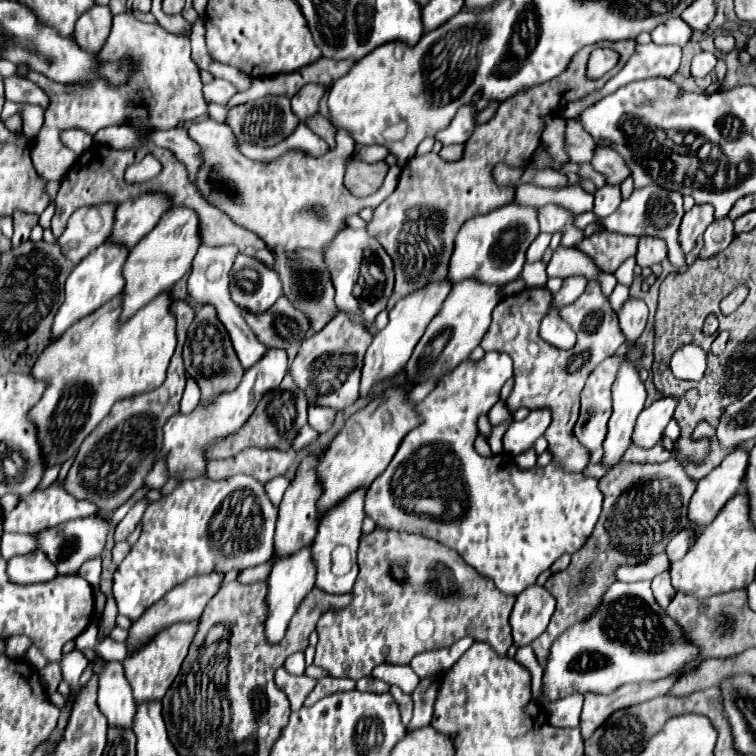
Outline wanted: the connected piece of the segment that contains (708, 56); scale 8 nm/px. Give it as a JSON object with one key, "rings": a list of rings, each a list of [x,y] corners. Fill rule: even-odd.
{"rings":[[[700,52],[692,58],[692,76],[702,78],[708,76],[718,64],[718,56],[714,52]]]}

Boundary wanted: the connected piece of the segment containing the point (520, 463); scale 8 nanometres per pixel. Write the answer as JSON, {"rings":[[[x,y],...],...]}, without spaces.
{"rings":[[[530,448],[530,450],[522,452],[522,454],[518,454],[518,456],[514,458],[514,462],[516,462],[516,466],[522,468],[522,470],[532,468],[532,466],[536,464],[536,452],[534,452],[534,448]]]}

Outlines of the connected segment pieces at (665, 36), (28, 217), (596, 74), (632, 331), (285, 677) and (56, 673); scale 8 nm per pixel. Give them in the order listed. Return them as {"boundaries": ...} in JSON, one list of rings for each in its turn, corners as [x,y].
{"boundaries":[[[[672,18],[664,24],[660,24],[656,30],[652,30],[652,42],[654,44],[676,44],[684,48],[692,38],[692,28],[682,18]]],[[[16,210],[14,212],[14,236],[12,236],[12,244],[20,244],[22,240],[28,240],[28,234],[32,230],[32,226],[38,224],[38,214],[26,214]]],[[[598,48],[598,50],[594,50],[590,54],[590,60],[588,60],[588,76],[590,78],[600,78],[616,62],[618,62],[618,56],[616,56],[614,50],[610,50],[610,48]]],[[[628,298],[620,312],[618,312],[618,318],[620,318],[620,328],[624,330],[626,338],[630,342],[638,340],[638,336],[642,334],[644,326],[646,326],[646,320],[648,320],[648,306],[644,300],[640,298]]],[[[278,668],[276,670],[276,684],[278,684],[278,688],[282,688],[286,692],[292,712],[298,712],[304,704],[304,698],[312,692],[316,680],[312,680],[308,676],[292,676],[284,668]]],[[[59,662],[49,663],[41,672],[40,672],[40,682],[44,692],[47,695],[51,695],[55,691],[62,681],[62,673]]]]}

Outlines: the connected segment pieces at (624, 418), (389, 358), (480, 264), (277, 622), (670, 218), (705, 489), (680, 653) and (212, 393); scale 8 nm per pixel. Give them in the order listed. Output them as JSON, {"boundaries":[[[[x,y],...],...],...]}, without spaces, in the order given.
{"boundaries":[[[[622,364],[618,378],[612,386],[612,416],[608,422],[608,436],[604,440],[604,456],[600,460],[602,466],[612,468],[624,456],[624,452],[632,444],[632,432],[636,426],[636,418],[646,402],[646,388],[638,378],[638,370],[634,364]]],[[[444,280],[444,282],[432,282],[426,288],[422,288],[420,292],[414,292],[412,296],[406,296],[404,300],[398,300],[398,304],[390,310],[390,322],[386,324],[384,330],[380,330],[374,336],[374,342],[366,350],[364,368],[362,368],[362,382],[360,382],[360,392],[358,392],[360,398],[368,396],[368,392],[376,384],[394,378],[404,368],[404,364],[410,360],[410,356],[414,352],[414,346],[418,344],[420,336],[424,334],[424,328],[428,326],[428,322],[432,320],[432,316],[440,310],[440,304],[448,296],[450,288],[452,286],[448,284],[448,280]]],[[[516,202],[498,208],[496,212],[470,218],[456,236],[456,254],[452,254],[448,272],[450,284],[462,280],[480,280],[484,284],[514,282],[526,262],[526,250],[538,234],[540,226],[536,220],[536,208],[518,206]]],[[[302,548],[294,556],[278,560],[274,564],[274,568],[270,572],[270,578],[268,578],[268,598],[266,598],[268,612],[266,612],[266,622],[264,622],[264,634],[266,634],[266,640],[270,644],[278,644],[284,638],[292,616],[296,614],[300,602],[306,598],[306,594],[312,588],[314,588],[314,568],[312,568],[308,548]]],[[[650,184],[646,188],[636,188],[630,198],[622,200],[620,208],[610,214],[604,222],[600,222],[602,226],[606,226],[606,230],[610,232],[620,232],[620,234],[632,234],[632,236],[642,236],[642,234],[656,234],[662,236],[668,244],[676,244],[678,238],[678,226],[680,220],[684,216],[682,210],[682,196],[678,192],[660,188],[656,184]]],[[[734,450],[722,460],[720,466],[698,482],[688,504],[688,524],[696,526],[696,536],[700,536],[702,528],[706,528],[718,516],[724,504],[740,492],[746,466],[748,454]]],[[[614,582],[604,594],[604,604],[592,614],[586,622],[574,624],[568,632],[564,632],[550,648],[548,664],[544,668],[544,694],[550,700],[570,696],[574,692],[614,692],[622,684],[644,682],[668,676],[672,672],[686,674],[698,666],[698,650],[692,644],[686,644],[680,628],[670,620],[670,616],[658,606],[652,596],[650,582]]],[[[210,304],[202,306],[200,312],[196,314],[194,322],[188,328],[188,338],[184,344],[184,366],[188,376],[192,376],[200,390],[202,390],[202,402],[210,402],[212,398],[224,394],[224,392],[232,392],[238,388],[242,376],[244,376],[244,368],[232,348],[230,336],[224,330],[224,326],[220,324],[220,320],[214,316],[216,310],[210,308]]]]}

